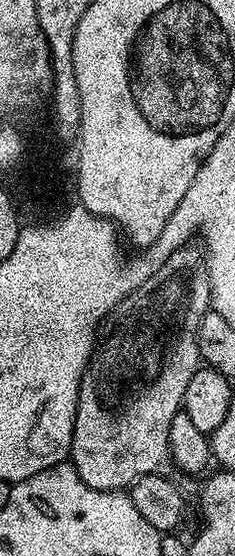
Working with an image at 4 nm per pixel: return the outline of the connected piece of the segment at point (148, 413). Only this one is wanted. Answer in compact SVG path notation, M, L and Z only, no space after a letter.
M185 244L180 246L170 257L163 259L160 266L148 279L141 281L135 290L131 290L118 305L112 309L112 313L104 319L99 331L98 341L92 350L86 372L82 376L82 384L78 392L78 404L74 416L74 432L72 433L72 452L70 461L82 484L86 484L95 490L119 490L131 487L139 478L145 478L151 474L164 474L169 469L172 457L170 456L170 420L174 420L176 414L181 413L186 384L190 384L190 376L194 376L196 370L201 369L200 356L200 325L202 316L206 316L212 305L212 289L208 279L208 263L206 254L199 245Z

